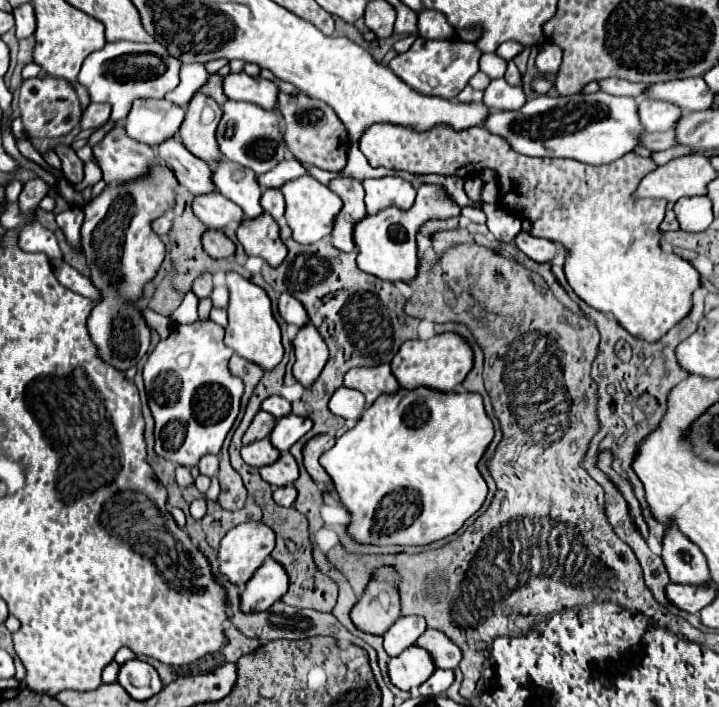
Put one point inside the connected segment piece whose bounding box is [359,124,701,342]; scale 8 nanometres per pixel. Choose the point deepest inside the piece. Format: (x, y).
(615, 265)

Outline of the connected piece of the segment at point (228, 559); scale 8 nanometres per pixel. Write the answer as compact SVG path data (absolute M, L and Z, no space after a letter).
M253 520L237 524L235 528L231 528L223 536L223 540L219 544L219 560L221 560L219 570L223 574L227 574L229 580L235 582L235 584L241 582L241 580L247 582L255 574L255 570L263 564L263 560L271 554L273 548L275 548L275 532L267 524L253 522Z

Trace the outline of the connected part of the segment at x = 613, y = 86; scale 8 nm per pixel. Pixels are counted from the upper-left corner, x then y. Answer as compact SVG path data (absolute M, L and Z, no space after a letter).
M608 78L598 81L600 90L613 95L641 97L646 90L647 84L630 83L623 79Z

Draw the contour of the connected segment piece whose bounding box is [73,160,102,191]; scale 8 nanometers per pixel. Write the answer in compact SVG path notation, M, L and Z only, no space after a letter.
M91 160L89 162L86 162L85 164L91 165L91 166L85 166L83 181L78 184L73 185L76 191L82 191L90 185L93 186L100 179L102 179L102 171L98 167L98 165L95 163L95 161Z

